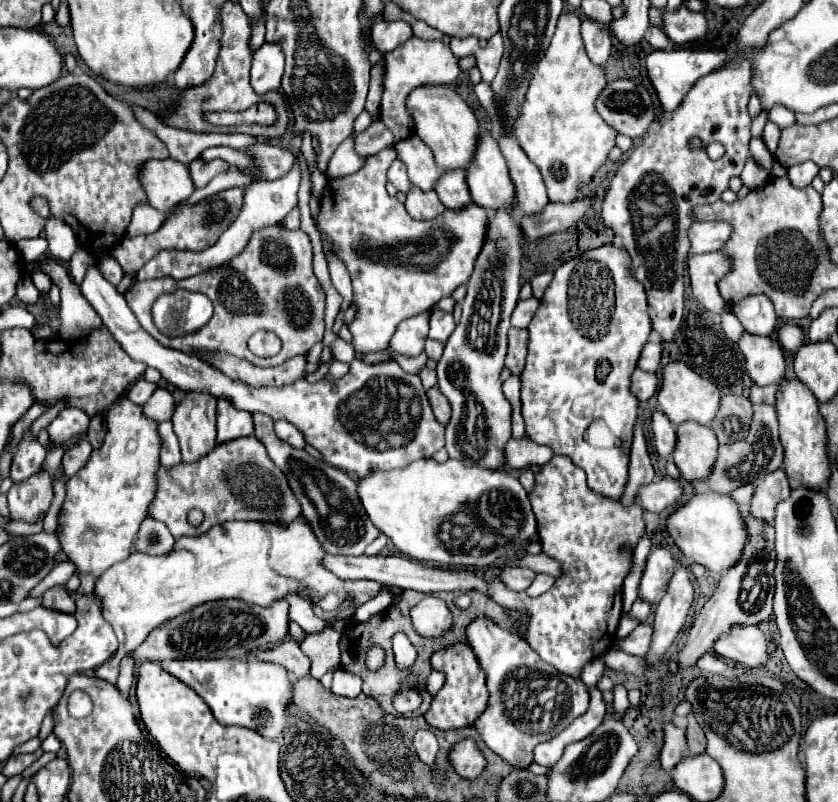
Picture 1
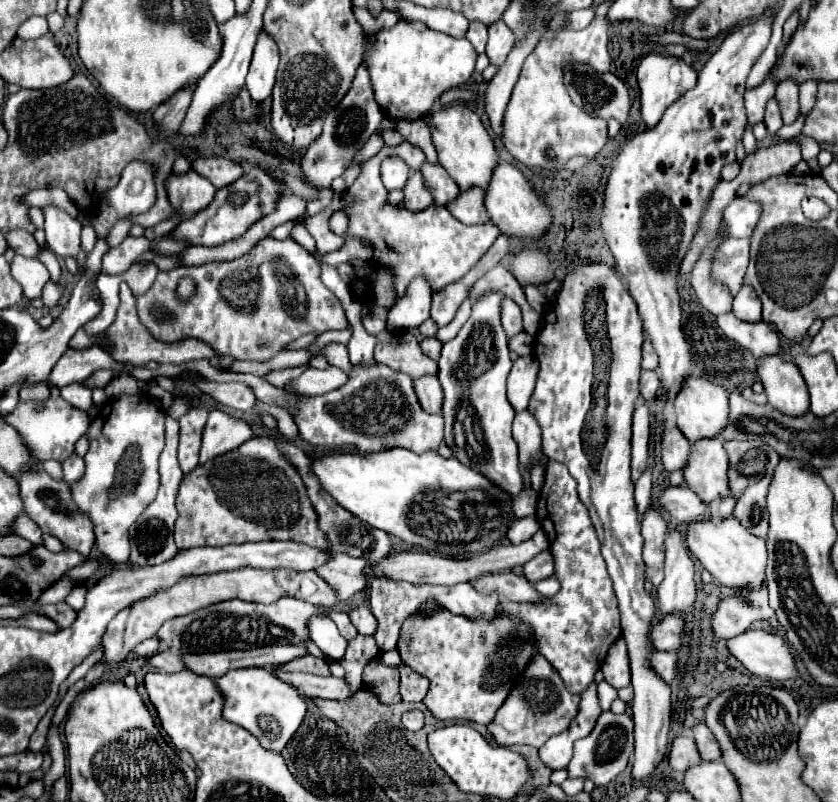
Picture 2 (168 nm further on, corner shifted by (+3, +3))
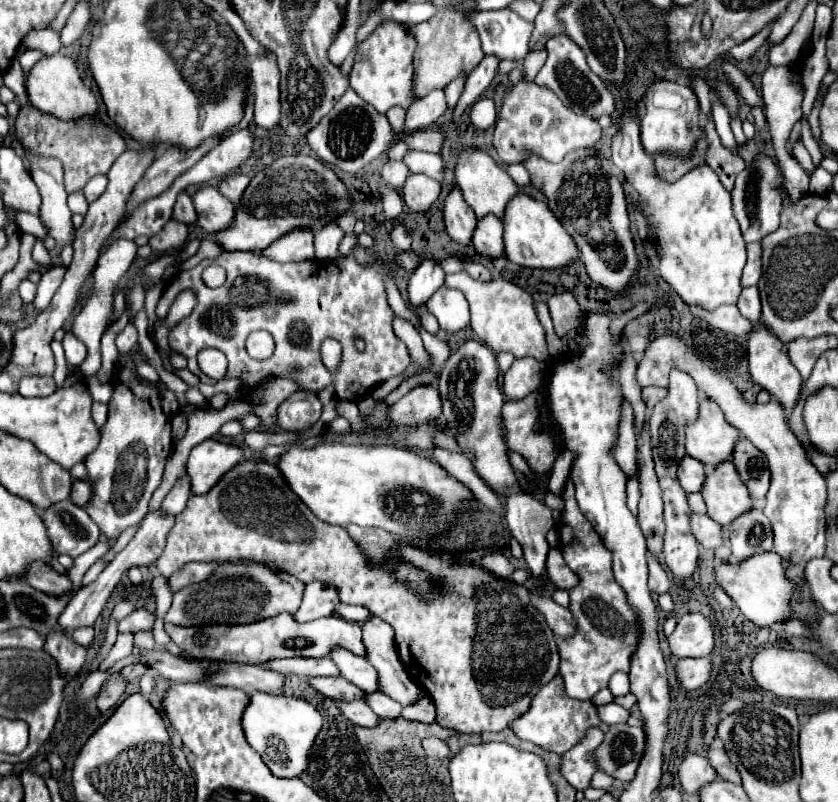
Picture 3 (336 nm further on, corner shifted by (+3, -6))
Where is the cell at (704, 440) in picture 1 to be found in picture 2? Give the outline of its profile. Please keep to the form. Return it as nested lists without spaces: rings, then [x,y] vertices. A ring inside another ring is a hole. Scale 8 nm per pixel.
[[[701,438],[701,442],[691,442],[689,464],[685,464],[683,478],[687,488],[691,488],[703,502],[729,496],[727,486],[727,454],[719,438]]]

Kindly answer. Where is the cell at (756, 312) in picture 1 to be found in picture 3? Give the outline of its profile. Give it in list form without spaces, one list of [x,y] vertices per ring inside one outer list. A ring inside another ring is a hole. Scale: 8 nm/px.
[[[747,287],[743,289],[737,307],[743,317],[747,317],[751,323],[757,323],[761,319],[761,301],[759,301],[759,291],[757,287]]]

